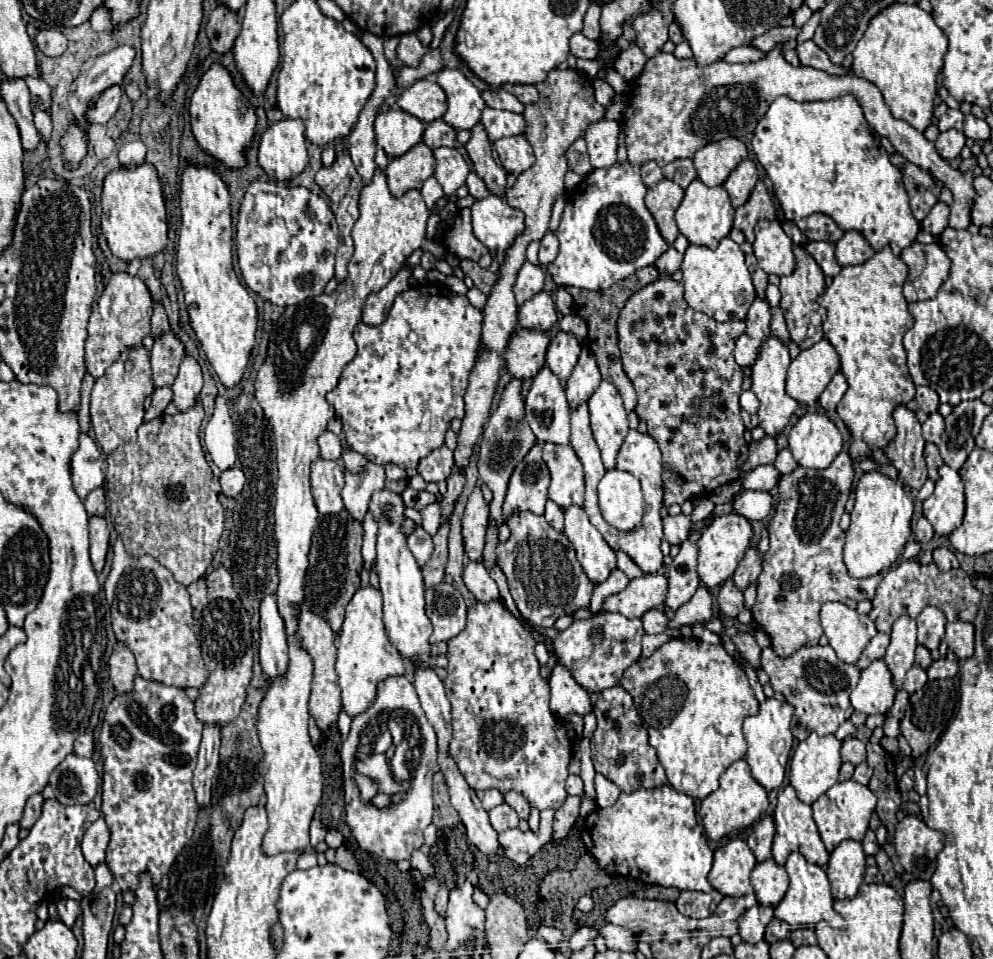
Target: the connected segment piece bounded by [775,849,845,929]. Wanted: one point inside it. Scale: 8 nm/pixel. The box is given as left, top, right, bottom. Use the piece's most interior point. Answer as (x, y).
(808, 900)

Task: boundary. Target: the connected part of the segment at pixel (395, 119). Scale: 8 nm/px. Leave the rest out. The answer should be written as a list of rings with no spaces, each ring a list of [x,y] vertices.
[[[387,109],[375,119],[377,145],[385,149],[389,157],[407,153],[413,145],[423,139],[425,123],[403,109]]]

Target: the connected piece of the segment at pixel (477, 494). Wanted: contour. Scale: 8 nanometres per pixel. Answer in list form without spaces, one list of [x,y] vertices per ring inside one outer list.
[[[475,487],[469,495],[469,503],[463,513],[463,545],[469,561],[481,561],[485,533],[487,533],[487,515],[489,505],[485,503],[481,489]]]

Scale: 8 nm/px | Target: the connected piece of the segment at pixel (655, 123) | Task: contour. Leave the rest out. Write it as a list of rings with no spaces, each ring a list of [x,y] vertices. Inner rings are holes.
[[[783,44],[776,45],[765,59],[741,65],[717,61],[707,67],[697,67],[693,59],[677,59],[671,53],[659,53],[657,57],[647,59],[645,69],[633,83],[633,91],[623,113],[629,163],[643,165],[647,161],[655,161],[659,167],[663,167],[675,159],[693,159],[695,151],[707,143],[721,141],[725,137],[741,139],[755,131],[759,119],[779,95],[787,95],[793,101],[821,101],[853,95],[863,107],[865,119],[873,131],[887,137],[897,153],[901,153],[909,163],[929,169],[929,173],[953,193],[949,227],[967,229],[971,225],[971,205],[975,201],[973,171],[963,173],[951,167],[939,157],[933,143],[927,141],[921,131],[913,129],[907,121],[893,119],[889,107],[881,99],[881,91],[873,83],[855,77],[853,73],[837,77],[813,67],[795,69],[783,59],[782,47]]]

